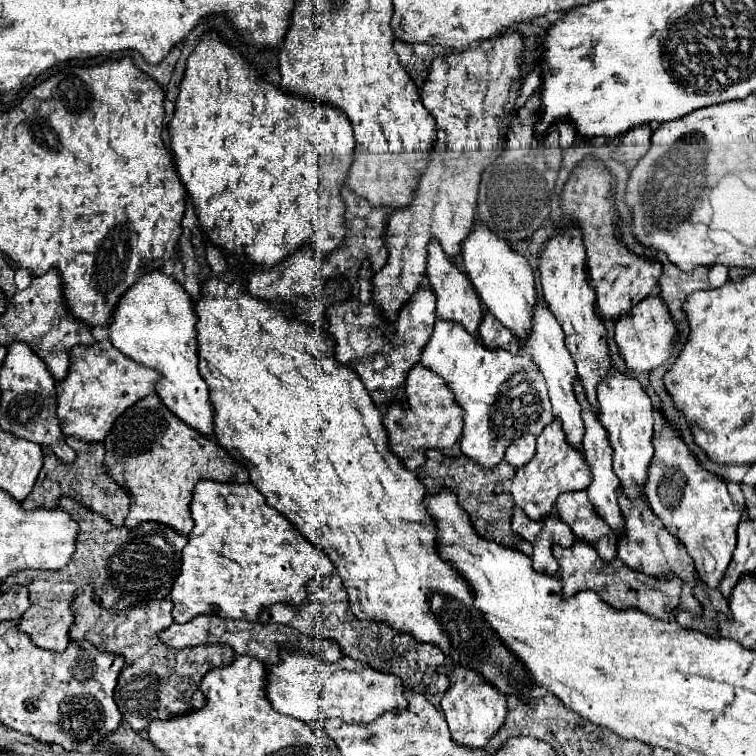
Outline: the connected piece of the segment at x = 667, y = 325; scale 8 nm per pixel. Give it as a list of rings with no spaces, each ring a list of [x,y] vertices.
[[[659,295],[645,297],[615,323],[615,341],[631,373],[647,373],[659,367],[663,361],[671,357],[677,339],[679,339],[679,329],[671,317],[667,303]]]

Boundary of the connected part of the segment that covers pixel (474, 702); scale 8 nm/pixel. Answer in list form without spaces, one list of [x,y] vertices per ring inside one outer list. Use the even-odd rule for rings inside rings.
[[[453,665],[447,673],[449,687],[443,693],[441,709],[445,713],[445,719],[449,723],[453,741],[467,747],[483,747],[489,743],[489,739],[497,733],[497,729],[503,725],[507,715],[507,697],[499,693],[497,687],[487,683],[483,677],[479,677],[473,669]]]

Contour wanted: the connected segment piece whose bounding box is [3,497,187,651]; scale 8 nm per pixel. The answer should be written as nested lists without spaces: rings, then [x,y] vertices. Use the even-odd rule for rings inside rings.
[[[61,497],[59,507],[65,511],[73,511],[79,519],[79,547],[71,557],[71,563],[59,571],[39,571],[39,569],[23,569],[15,575],[9,575],[3,581],[3,587],[11,587],[21,583],[29,589],[31,607],[21,617],[19,625],[27,631],[37,647],[63,651],[63,645],[69,641],[69,627],[73,625],[71,603],[75,599],[75,591],[83,585],[95,585],[97,597],[103,607],[123,609],[135,603],[145,603],[151,599],[165,599],[171,593],[171,587],[181,571],[181,553],[187,545],[187,537],[173,531],[169,525],[161,523],[141,523],[135,529],[113,527],[103,515],[95,515],[95,511],[87,509],[73,497]]]

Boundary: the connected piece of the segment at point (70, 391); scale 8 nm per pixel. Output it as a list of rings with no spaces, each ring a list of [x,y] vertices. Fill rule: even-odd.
[[[109,341],[73,347],[71,371],[63,381],[57,383],[57,415],[63,435],[73,435],[83,441],[103,441],[115,419],[139,399],[153,393],[159,379],[159,371],[135,363],[119,349],[115,349]]]

